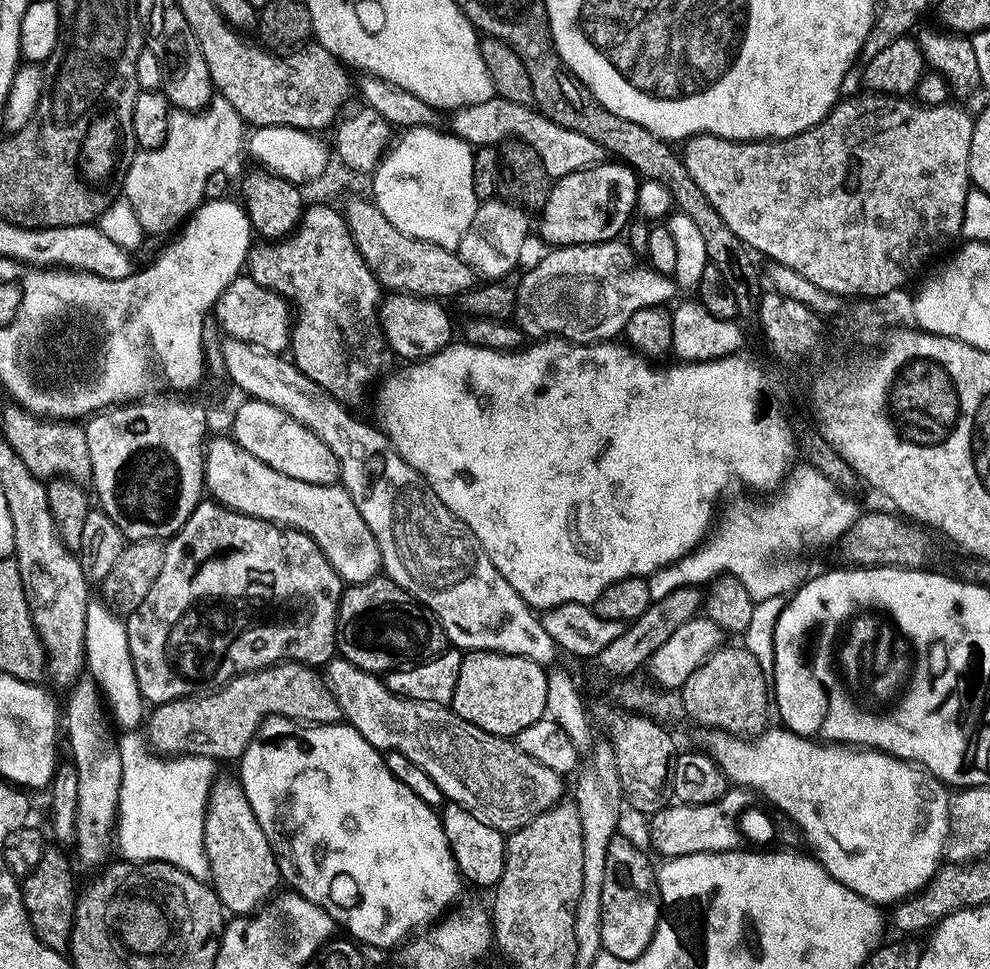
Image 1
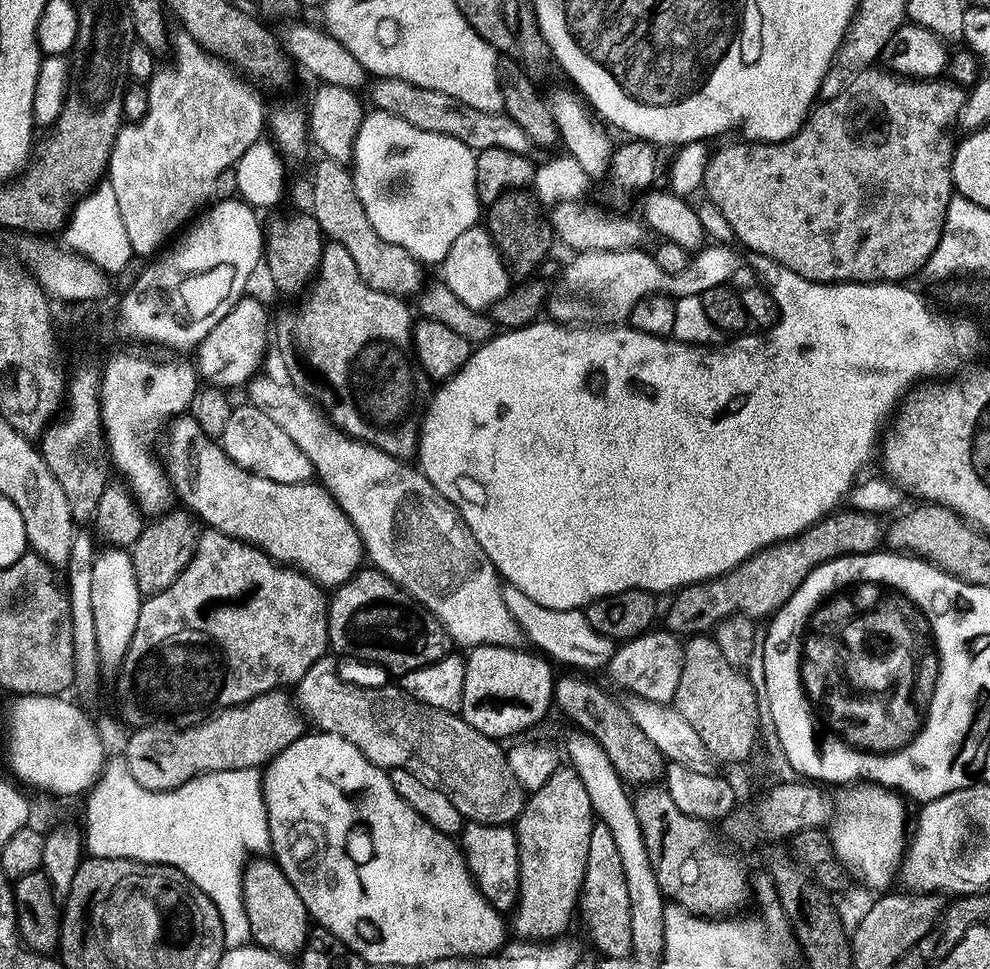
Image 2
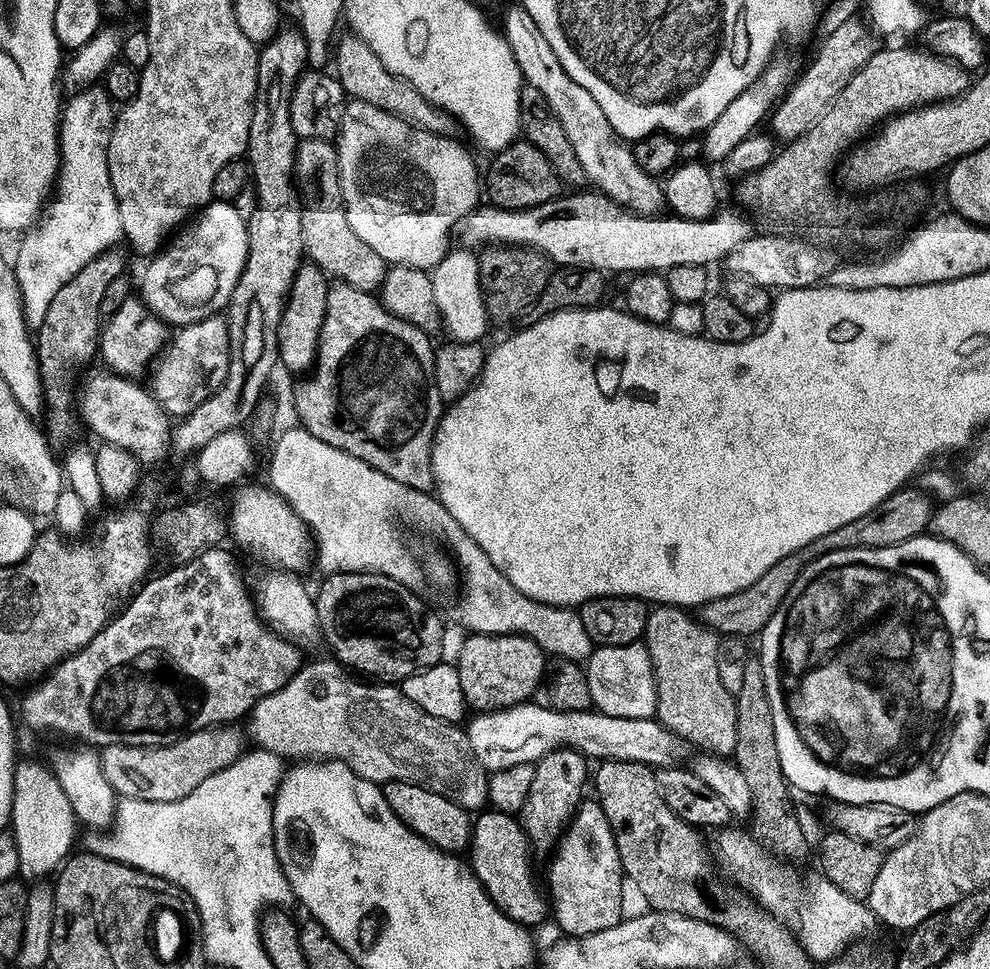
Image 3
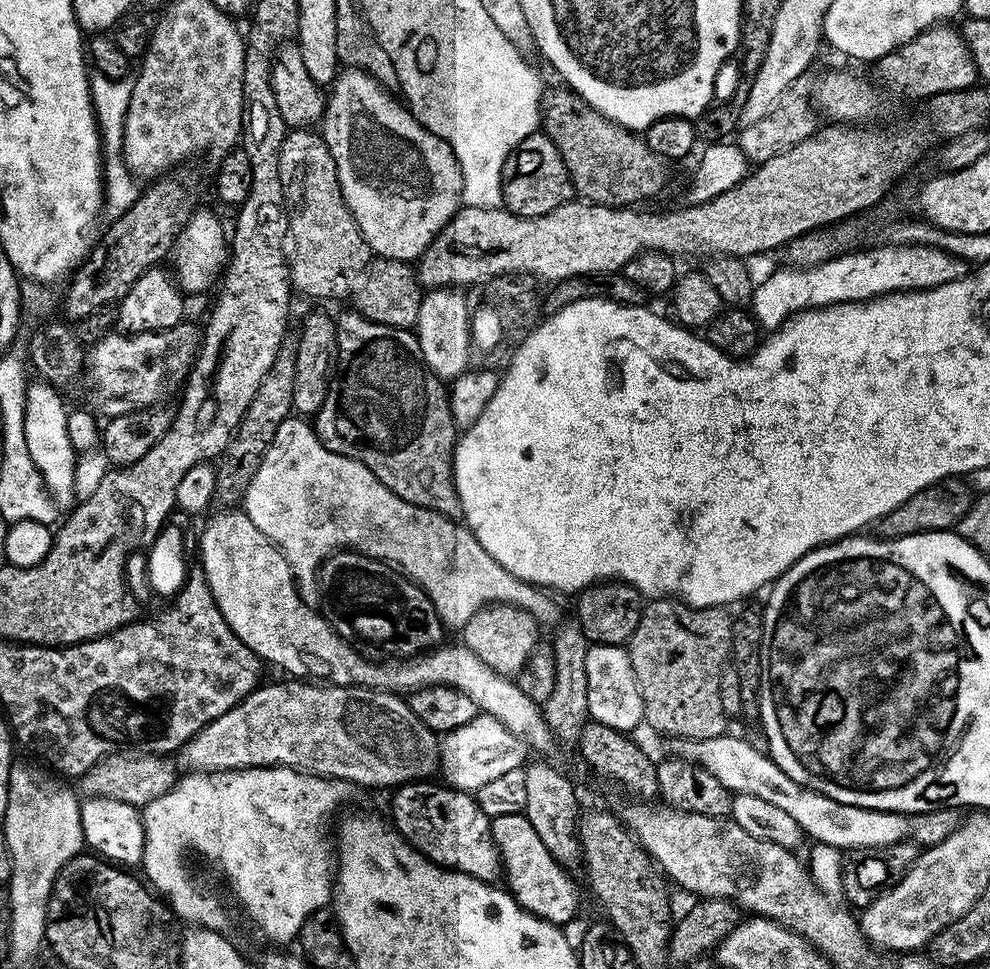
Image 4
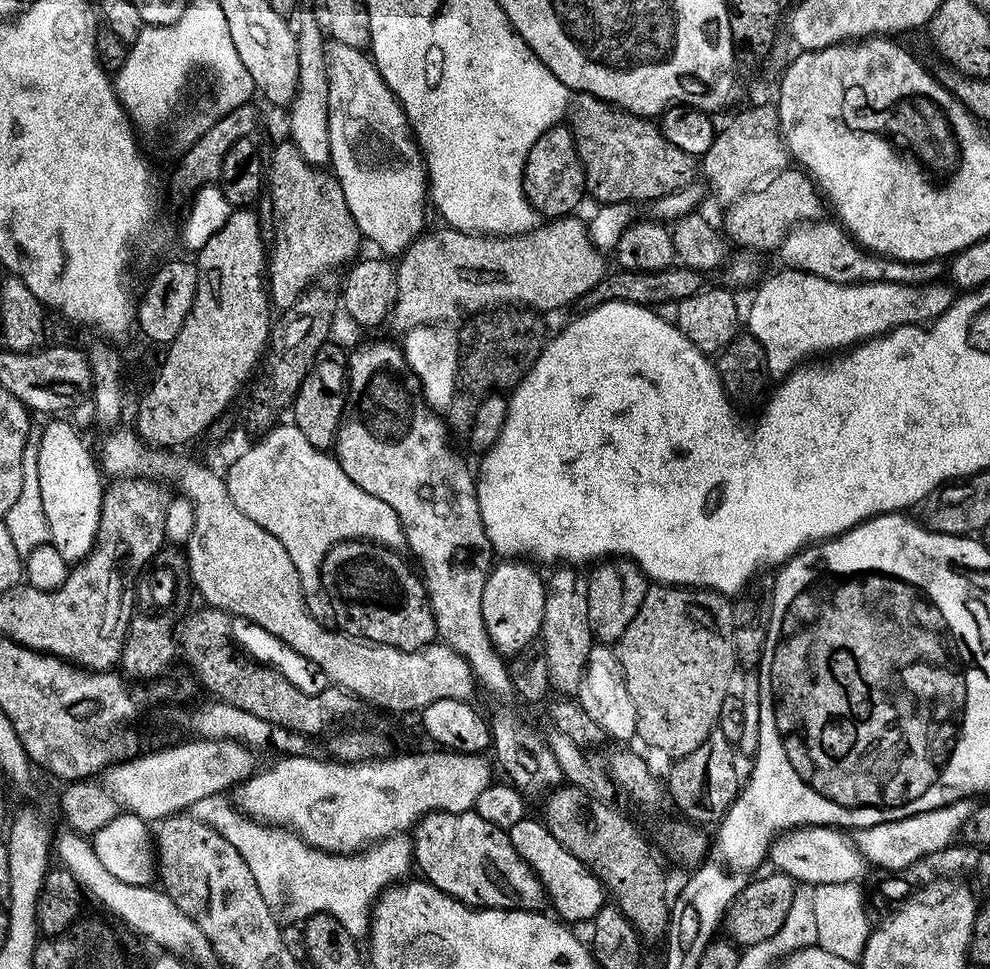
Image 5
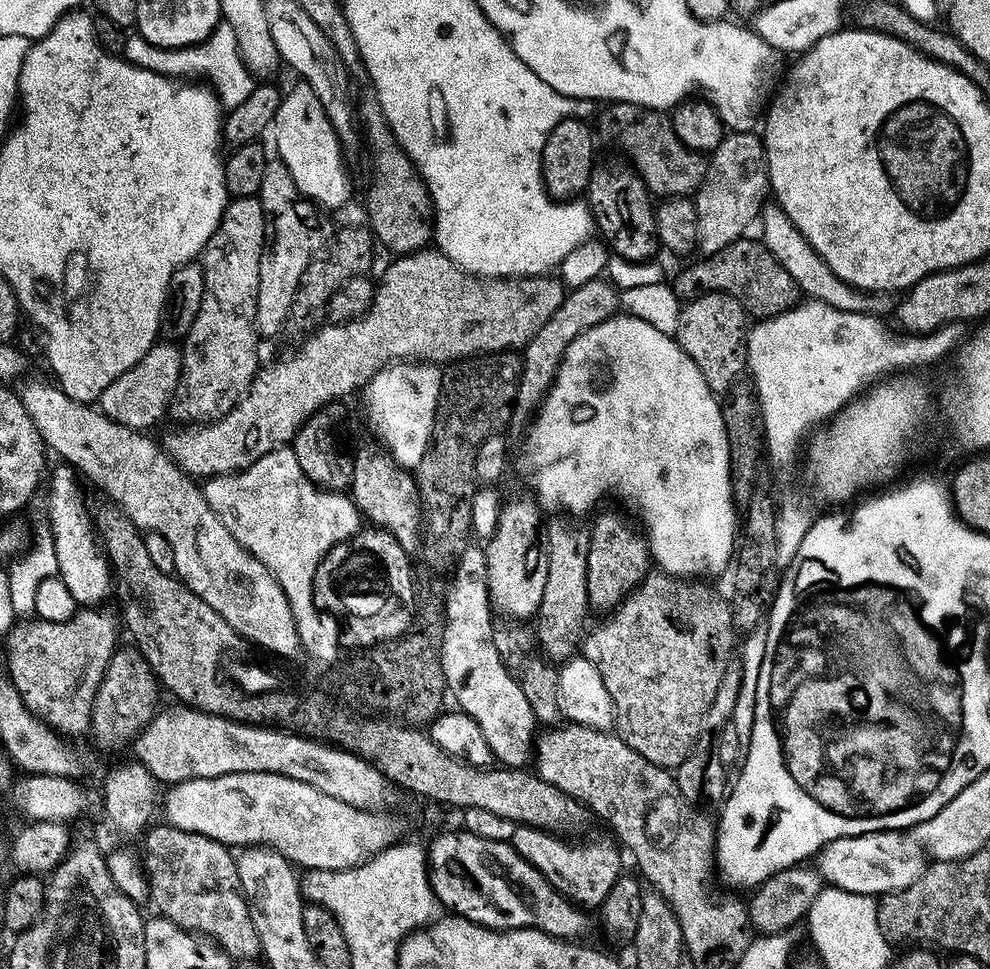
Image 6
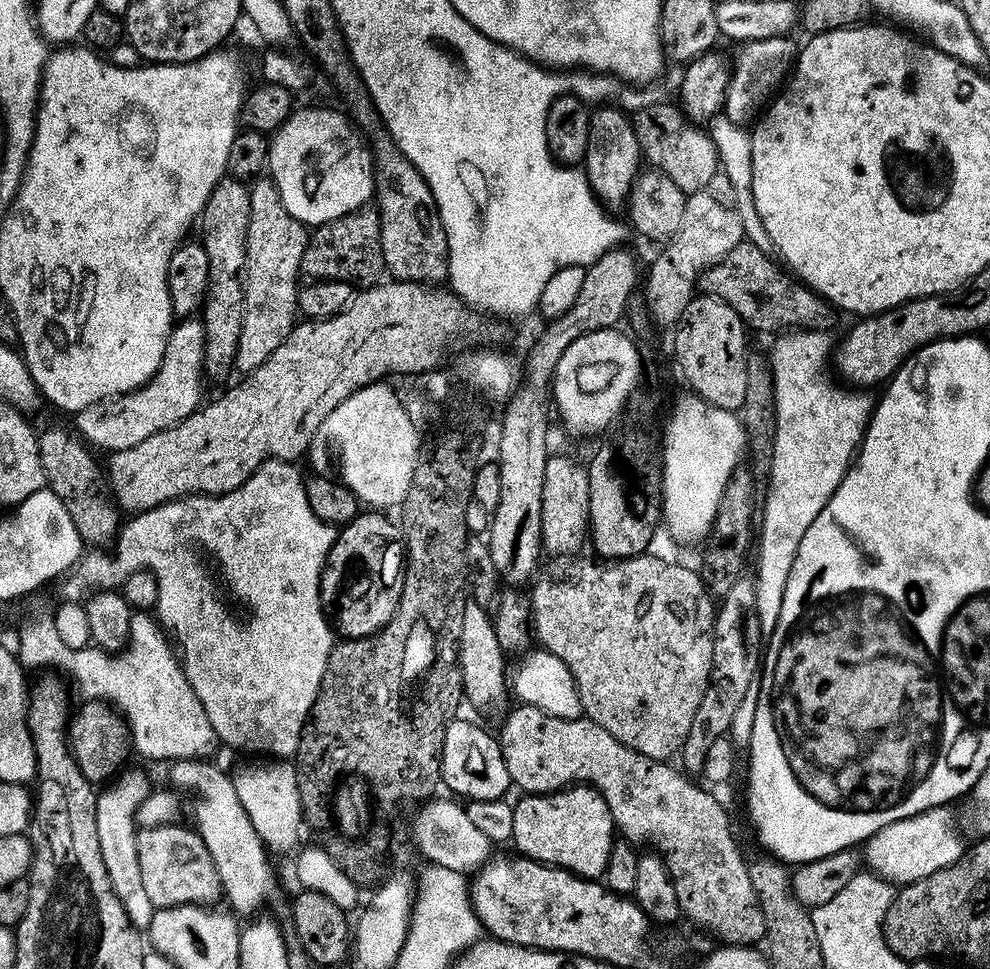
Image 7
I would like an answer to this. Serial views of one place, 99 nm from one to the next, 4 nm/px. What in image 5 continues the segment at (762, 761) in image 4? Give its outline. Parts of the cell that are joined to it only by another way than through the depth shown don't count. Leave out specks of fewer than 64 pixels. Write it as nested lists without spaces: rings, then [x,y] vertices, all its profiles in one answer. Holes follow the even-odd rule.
[[[971,799],[955,800],[944,808],[926,810],[910,817],[859,829],[855,833],[854,843],[857,850],[864,855],[865,861],[872,863],[873,860],[880,868],[903,870],[909,868],[916,860],[923,860],[932,852],[940,852],[949,847],[955,841],[952,839],[961,835],[961,828],[971,818],[973,811],[974,804]]]

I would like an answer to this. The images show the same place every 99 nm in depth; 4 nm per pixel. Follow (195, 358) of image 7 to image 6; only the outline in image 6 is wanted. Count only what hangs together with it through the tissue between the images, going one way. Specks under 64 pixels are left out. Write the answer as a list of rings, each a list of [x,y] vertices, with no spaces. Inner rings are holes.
[[[157,342],[142,354],[137,364],[130,366],[110,386],[102,390],[98,407],[105,416],[127,428],[151,429],[151,424],[159,422],[170,408],[172,392],[180,377],[180,348],[177,345]]]

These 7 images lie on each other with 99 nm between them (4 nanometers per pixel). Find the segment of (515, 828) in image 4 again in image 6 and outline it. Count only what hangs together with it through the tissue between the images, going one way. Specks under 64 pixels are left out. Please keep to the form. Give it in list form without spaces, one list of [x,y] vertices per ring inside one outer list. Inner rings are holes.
[[[518,826],[512,831],[510,843],[518,850],[518,854],[529,860],[547,880],[559,886],[573,904],[588,910],[599,909],[614,882],[623,873],[621,849],[610,838],[588,840],[585,844],[571,844],[568,840],[571,839],[546,832],[543,828]]]

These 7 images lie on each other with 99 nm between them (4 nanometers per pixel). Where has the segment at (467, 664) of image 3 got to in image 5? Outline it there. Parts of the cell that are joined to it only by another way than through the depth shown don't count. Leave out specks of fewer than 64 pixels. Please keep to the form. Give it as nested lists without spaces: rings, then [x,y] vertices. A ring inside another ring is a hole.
[[[504,558],[499,562],[501,564],[497,568],[495,565],[489,571],[482,590],[482,622],[486,624],[486,634],[496,651],[505,658],[511,658],[539,637],[543,607],[546,605],[546,580],[523,559]]]

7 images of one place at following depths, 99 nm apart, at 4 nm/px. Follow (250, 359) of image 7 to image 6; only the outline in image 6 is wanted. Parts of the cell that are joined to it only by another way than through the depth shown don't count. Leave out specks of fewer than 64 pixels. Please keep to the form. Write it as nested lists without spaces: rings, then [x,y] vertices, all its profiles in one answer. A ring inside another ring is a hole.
[[[279,158],[266,162],[262,186],[258,193],[260,205],[270,225],[270,239],[258,270],[258,298],[256,299],[256,330],[261,337],[276,336],[285,331],[288,312],[298,282],[313,256],[324,247],[330,236],[330,227],[324,221],[325,213],[310,200],[305,200],[294,186],[294,178]]]

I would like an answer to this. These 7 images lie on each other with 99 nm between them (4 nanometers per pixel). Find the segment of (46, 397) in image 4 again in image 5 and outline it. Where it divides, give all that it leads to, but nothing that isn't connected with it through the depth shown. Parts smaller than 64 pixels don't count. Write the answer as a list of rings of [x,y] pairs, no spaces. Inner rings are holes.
[[[52,418],[40,436],[40,445],[36,448],[36,470],[34,476],[38,480],[41,490],[42,509],[46,512],[46,521],[50,526],[50,543],[69,565],[75,565],[84,560],[92,552],[92,547],[98,534],[98,522],[102,510],[102,498],[106,487],[105,477],[98,463],[97,457],[84,445],[84,440],[77,427],[64,418]]]

